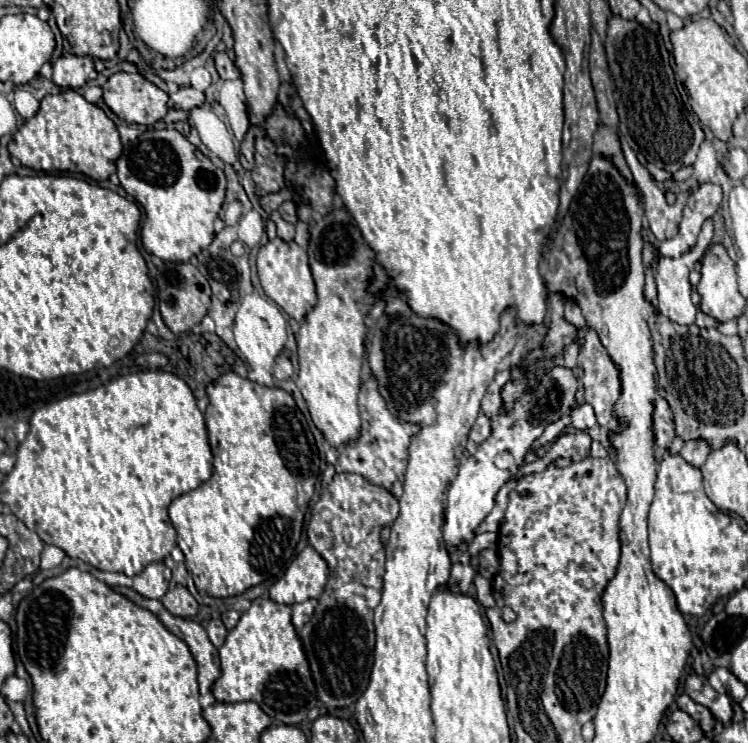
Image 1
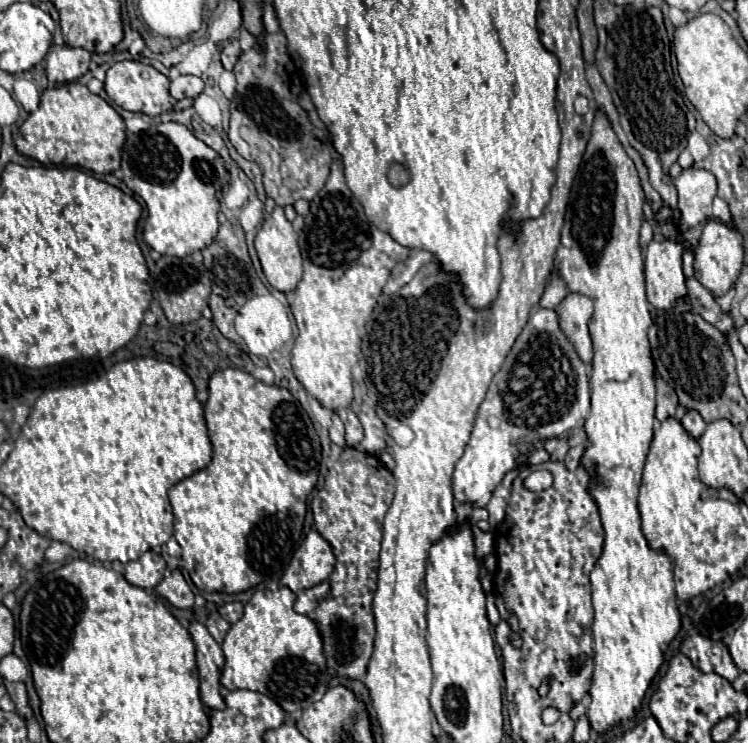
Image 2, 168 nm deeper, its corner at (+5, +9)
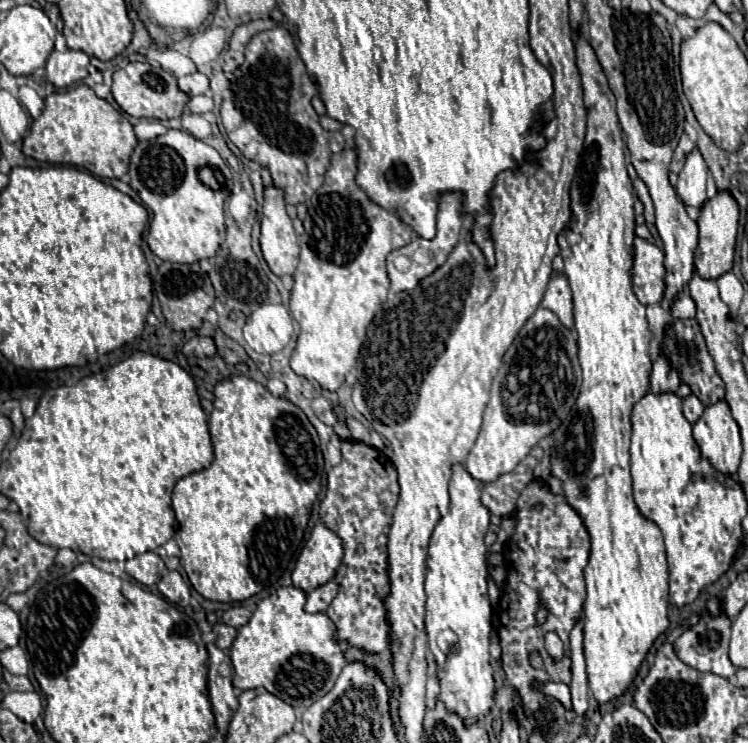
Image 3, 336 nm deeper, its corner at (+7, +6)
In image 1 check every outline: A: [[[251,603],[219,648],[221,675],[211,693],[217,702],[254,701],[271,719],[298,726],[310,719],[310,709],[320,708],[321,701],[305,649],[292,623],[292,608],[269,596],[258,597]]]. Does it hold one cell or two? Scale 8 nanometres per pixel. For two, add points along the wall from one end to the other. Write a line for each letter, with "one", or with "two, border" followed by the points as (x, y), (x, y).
A: one

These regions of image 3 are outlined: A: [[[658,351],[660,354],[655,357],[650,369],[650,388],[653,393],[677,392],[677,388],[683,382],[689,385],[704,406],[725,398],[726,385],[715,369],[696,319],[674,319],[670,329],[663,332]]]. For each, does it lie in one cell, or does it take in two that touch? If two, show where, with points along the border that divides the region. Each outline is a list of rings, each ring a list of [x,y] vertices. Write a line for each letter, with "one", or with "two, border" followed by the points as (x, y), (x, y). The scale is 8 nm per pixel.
A: two, border (660, 354), (679, 373), (681, 381)

